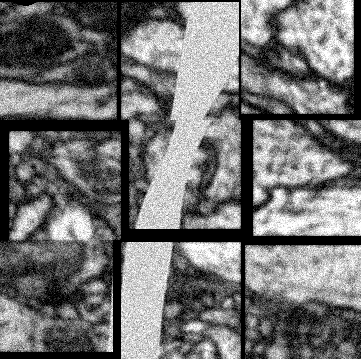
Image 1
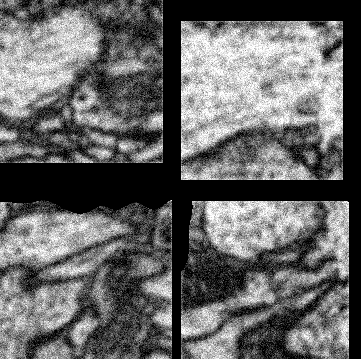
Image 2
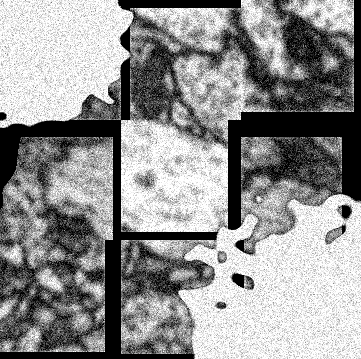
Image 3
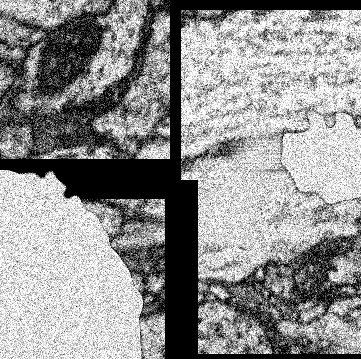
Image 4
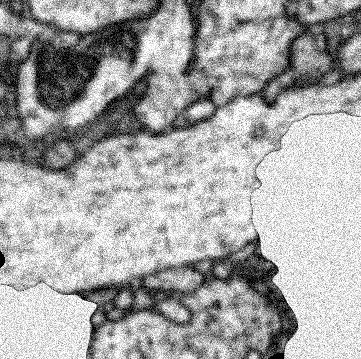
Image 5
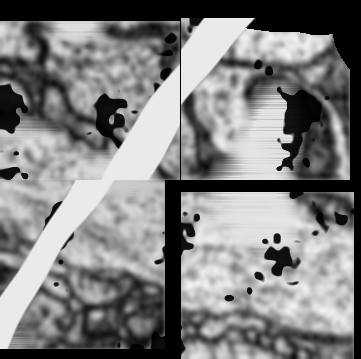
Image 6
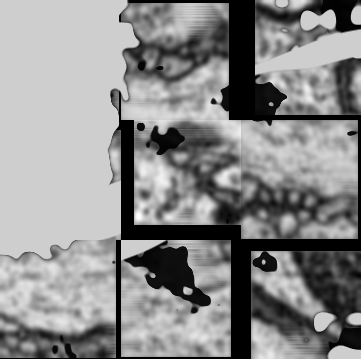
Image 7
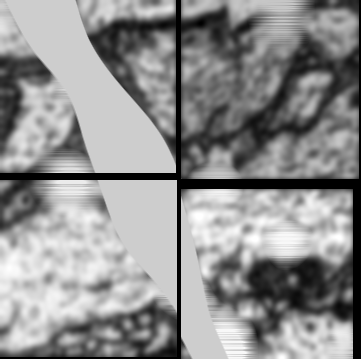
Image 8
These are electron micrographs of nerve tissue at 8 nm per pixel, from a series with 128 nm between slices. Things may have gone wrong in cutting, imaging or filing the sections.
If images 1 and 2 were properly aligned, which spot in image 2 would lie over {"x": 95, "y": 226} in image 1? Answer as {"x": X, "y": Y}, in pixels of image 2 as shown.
{"x": 104, "y": 38}

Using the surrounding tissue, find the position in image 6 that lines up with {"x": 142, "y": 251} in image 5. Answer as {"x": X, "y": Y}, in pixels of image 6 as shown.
{"x": 257, "y": 298}

